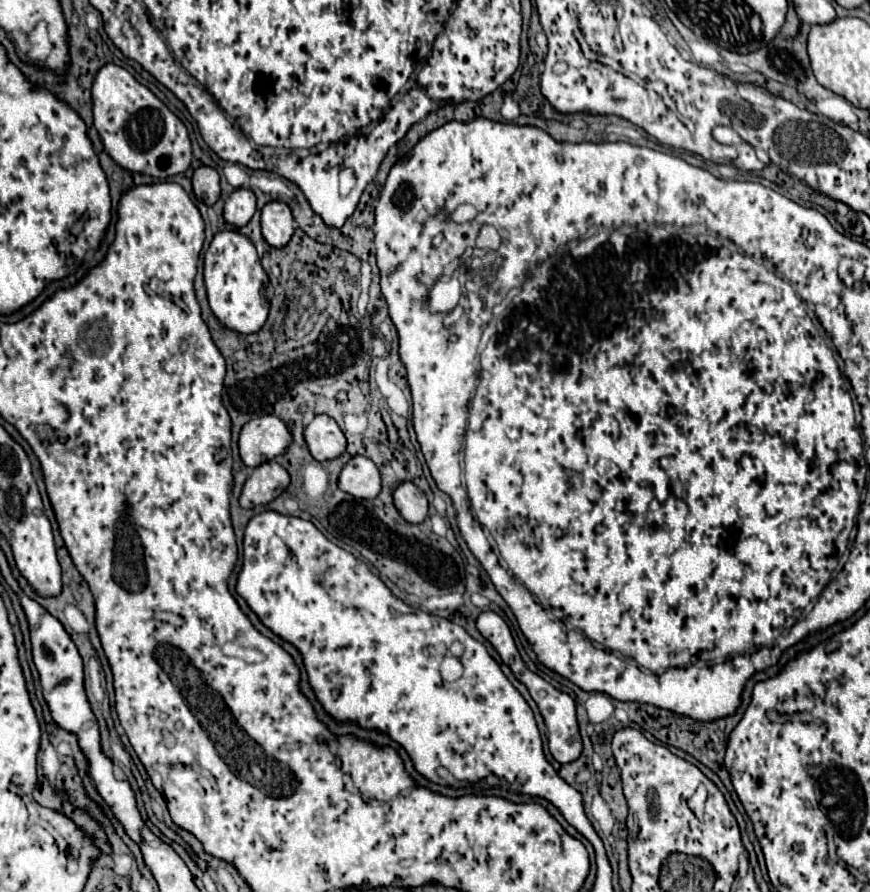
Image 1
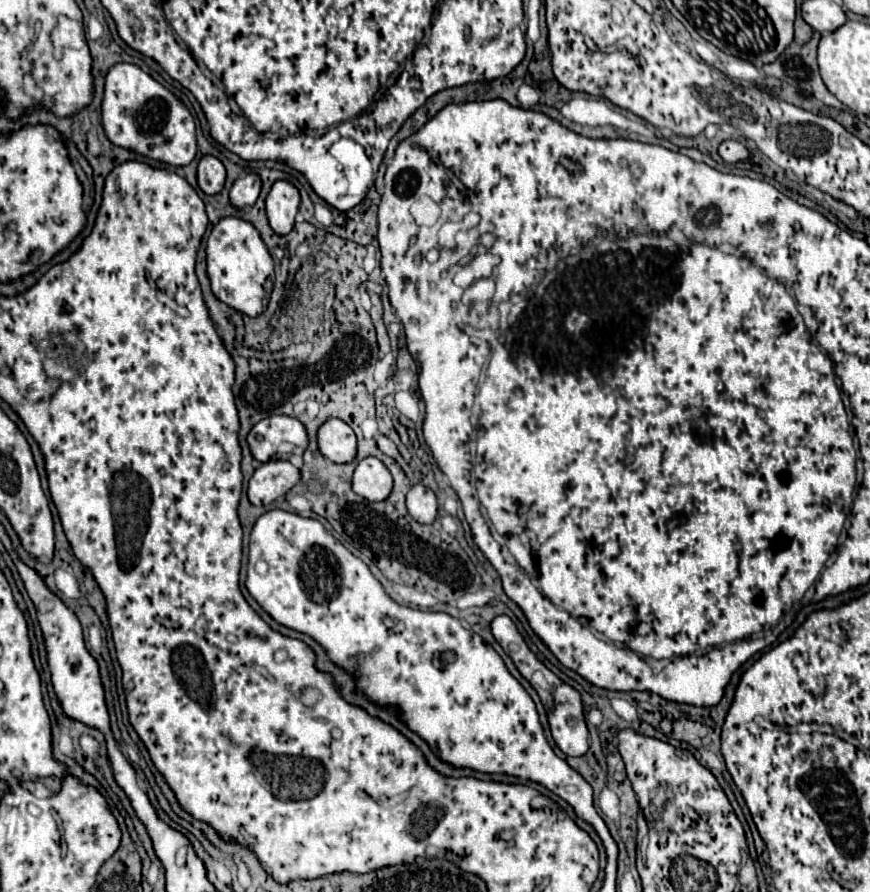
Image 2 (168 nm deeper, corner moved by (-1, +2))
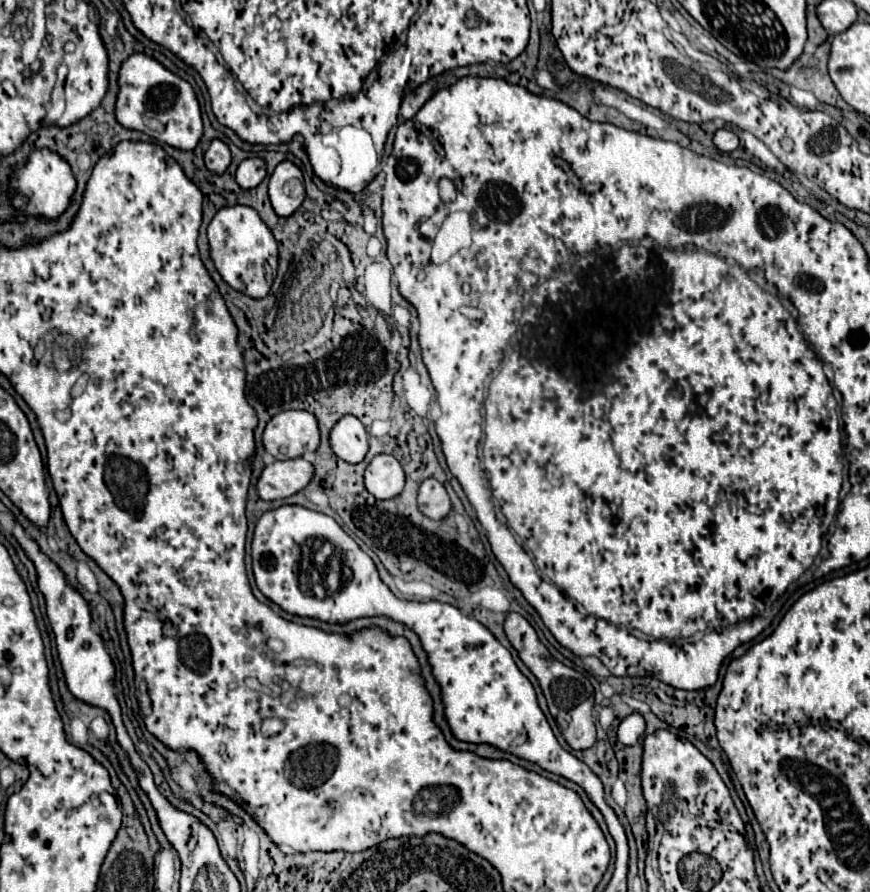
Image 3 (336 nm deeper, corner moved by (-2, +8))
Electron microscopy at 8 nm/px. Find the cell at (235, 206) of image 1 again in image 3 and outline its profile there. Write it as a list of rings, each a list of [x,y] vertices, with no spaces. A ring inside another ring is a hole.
[[[245,159],[237,167],[237,185],[241,189],[255,189],[265,177],[265,161],[263,159]]]

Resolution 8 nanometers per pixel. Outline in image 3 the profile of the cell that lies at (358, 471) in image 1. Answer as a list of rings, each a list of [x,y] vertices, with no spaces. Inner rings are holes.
[[[377,455],[365,469],[365,489],[375,499],[393,499],[403,491],[405,473],[393,455]]]

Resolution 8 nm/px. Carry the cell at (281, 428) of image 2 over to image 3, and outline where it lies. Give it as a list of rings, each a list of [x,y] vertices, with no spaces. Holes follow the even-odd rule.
[[[283,411],[277,413],[263,431],[263,447],[275,457],[275,459],[293,459],[301,457],[305,451],[311,449],[311,453],[319,447],[319,427],[317,419],[307,411]],[[281,447],[287,449],[287,453],[281,453]]]

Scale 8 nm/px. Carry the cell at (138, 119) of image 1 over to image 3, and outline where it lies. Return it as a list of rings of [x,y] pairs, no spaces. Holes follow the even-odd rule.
[[[135,53],[121,63],[117,85],[119,93],[115,101],[115,117],[119,125],[147,133],[159,143],[167,143],[181,151],[193,151],[197,147],[203,135],[203,123],[197,97],[187,81],[167,71],[155,59]]]

